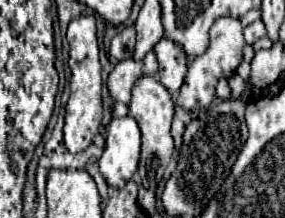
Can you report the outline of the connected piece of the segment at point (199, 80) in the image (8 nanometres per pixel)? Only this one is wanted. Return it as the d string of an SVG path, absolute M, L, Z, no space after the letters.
M219 17L215 21L215 25L211 27L209 31L209 47L203 55L195 57L191 63L189 63L189 69L187 69L187 77L179 89L179 99L177 99L177 105L185 111L195 111L195 109L207 109L215 97L215 85L219 79L227 79L231 77L239 63L243 61L243 49L245 49L245 39L243 39L243 27L241 27L241 21L239 19L233 19L233 17Z

